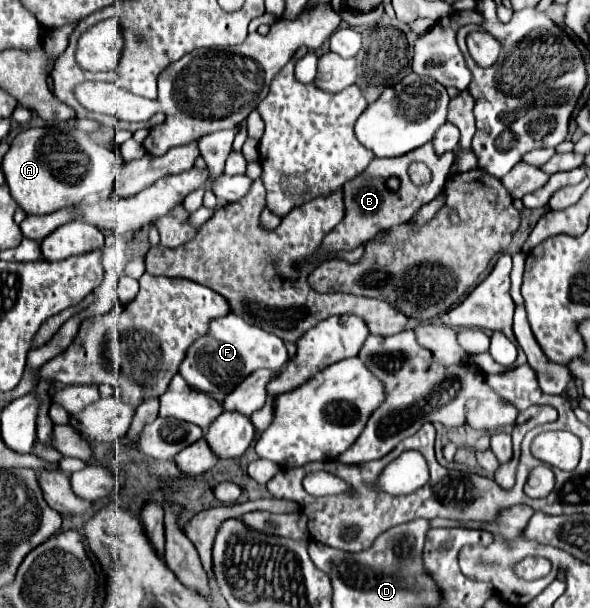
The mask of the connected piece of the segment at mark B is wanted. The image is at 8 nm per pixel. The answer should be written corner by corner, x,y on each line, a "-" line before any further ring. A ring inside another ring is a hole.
427,143
427,145
421,145
419,149
413,149
411,153
405,153
403,157
391,157
391,159
373,159
371,165
359,175
359,177
353,177
351,181
347,181
347,185
343,185
343,203
345,203
345,217
343,221
331,231
325,235
325,239
321,241
321,247
319,251
315,253
315,261
329,261
329,259
335,259
339,253
343,251
351,251
359,245
365,245
371,237
375,237
379,231
383,229
389,229
391,225
399,225
399,223
407,223
415,211
433,201
441,191
443,191
443,185
449,177
449,171
451,171
451,165
453,165
453,153
445,153
445,155
437,155
433,151
433,145
-
413,161
421,161
425,163
431,173
433,173
433,181
429,185
413,185
407,177
407,167
413,163
-
389,177
399,177
401,181
401,187
399,191
389,191
385,187
385,181

